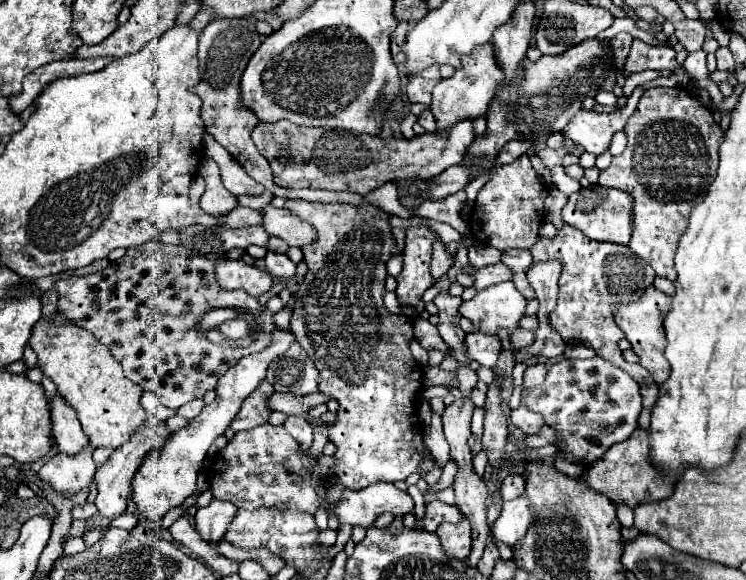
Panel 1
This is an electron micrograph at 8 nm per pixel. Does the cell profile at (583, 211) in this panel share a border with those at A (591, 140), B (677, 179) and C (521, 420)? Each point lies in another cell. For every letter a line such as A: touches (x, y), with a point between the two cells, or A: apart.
A: apart
B: touches (632, 207)
C: apart

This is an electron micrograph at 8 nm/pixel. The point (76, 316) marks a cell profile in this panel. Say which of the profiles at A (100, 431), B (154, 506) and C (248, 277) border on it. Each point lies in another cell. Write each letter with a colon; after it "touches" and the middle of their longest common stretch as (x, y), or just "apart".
A: touches (104, 345)
B: touches (231, 367)
C: touches (231, 289)

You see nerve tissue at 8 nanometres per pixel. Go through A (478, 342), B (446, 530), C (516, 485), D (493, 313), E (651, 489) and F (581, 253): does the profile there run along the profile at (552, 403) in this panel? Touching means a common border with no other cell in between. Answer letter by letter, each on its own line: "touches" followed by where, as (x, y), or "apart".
A: apart
B: apart
C: apart
D: apart
E: touches (613, 445)
F: touches (619, 367)

